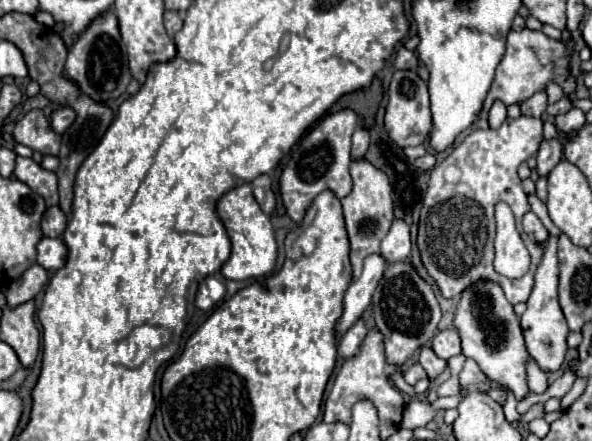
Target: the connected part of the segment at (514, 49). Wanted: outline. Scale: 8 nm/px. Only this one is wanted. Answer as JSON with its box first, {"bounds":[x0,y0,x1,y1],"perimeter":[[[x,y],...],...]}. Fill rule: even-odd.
{"bounds":[482,28,576,117],"perimeter":[[[522,28],[520,32],[510,30],[508,32],[508,38],[506,38],[506,54],[504,54],[502,62],[498,64],[496,78],[494,78],[490,90],[488,90],[488,96],[486,96],[484,106],[482,106],[482,112],[486,114],[496,100],[504,102],[506,106],[510,106],[510,104],[522,104],[532,94],[546,90],[546,86],[550,82],[556,82],[558,86],[562,86],[564,98],[551,105],[553,107],[553,113],[548,114],[554,117],[566,114],[572,108],[570,94],[576,90],[576,78],[570,72],[570,58],[572,58],[572,52],[574,52],[574,44],[576,44],[574,38],[554,40],[554,38],[546,36],[546,34],[536,32],[536,30],[530,30],[530,28]],[[532,38],[544,38],[544,60],[538,58],[538,54],[534,52],[534,46],[530,46]]]}

